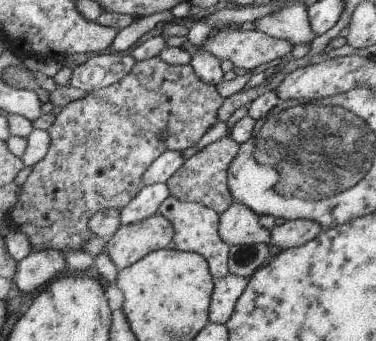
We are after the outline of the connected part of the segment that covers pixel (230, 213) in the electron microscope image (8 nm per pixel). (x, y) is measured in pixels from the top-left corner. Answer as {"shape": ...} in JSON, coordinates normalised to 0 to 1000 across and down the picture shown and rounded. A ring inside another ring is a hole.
{"shape":[[[617,592],[593,625],[580,630],[577,689],[606,724],[625,718],[681,718],[699,713],[710,718],[721,739],[729,727],[715,721],[715,674],[689,660],[686,633],[652,607],[652,601]]]}

